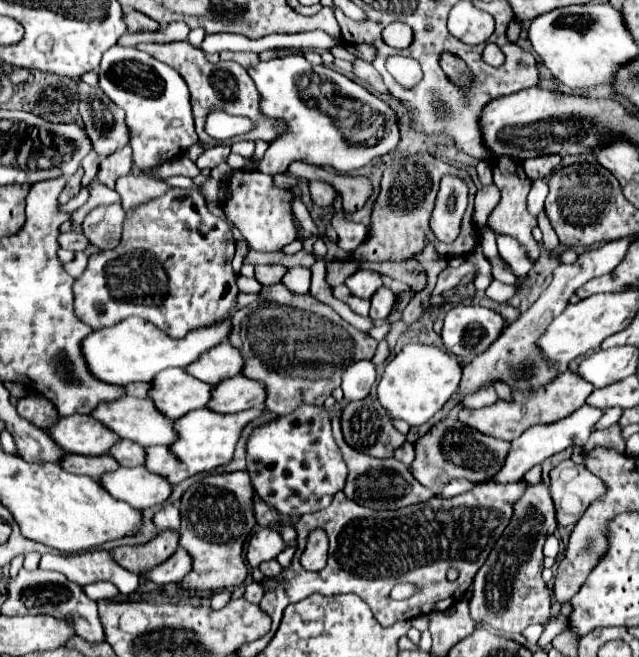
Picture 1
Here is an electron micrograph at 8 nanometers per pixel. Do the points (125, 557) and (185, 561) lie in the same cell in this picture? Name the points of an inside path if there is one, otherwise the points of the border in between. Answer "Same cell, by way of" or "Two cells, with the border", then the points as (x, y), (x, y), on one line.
Two cells, with the border (143, 577), (145, 573), (161, 566), (161, 563), (172, 557), (180, 546)

